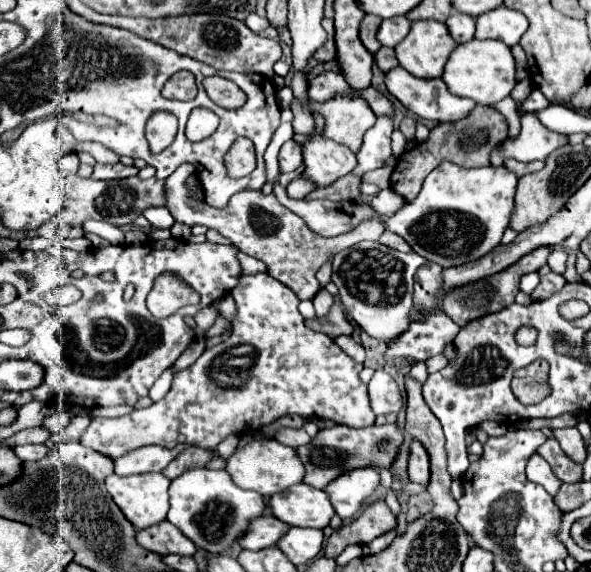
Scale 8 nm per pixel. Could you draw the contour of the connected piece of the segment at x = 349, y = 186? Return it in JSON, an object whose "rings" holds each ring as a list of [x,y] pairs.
{"rings":[[[345,175],[327,189],[315,189],[313,193],[307,195],[307,199],[331,199],[331,201],[359,199],[361,197],[359,185],[361,185],[361,179],[357,175]]]}

